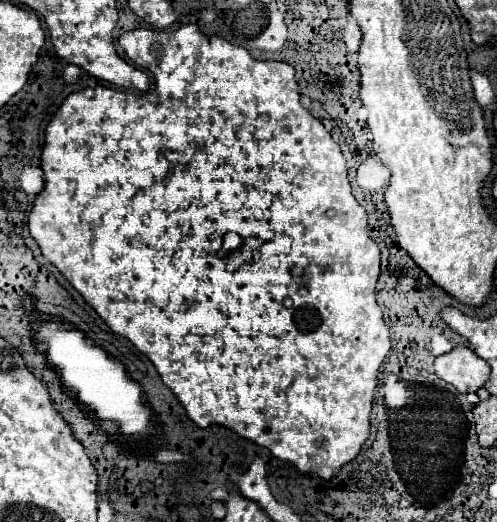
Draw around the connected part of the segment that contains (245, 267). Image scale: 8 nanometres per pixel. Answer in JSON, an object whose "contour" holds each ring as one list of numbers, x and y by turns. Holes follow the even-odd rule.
{"contour":[[183,25,181,29,177,31,155,31,155,29,135,29,135,31,129,31,125,35,119,37,119,43,125,51,125,55,135,63,135,65,143,65,147,71,153,71,153,77,155,77,155,89,153,91,147,91,143,95,129,95,125,99,115,99,113,95,103,95,103,89,81,89,73,95,69,95,63,105,59,107,57,115,51,119,51,123,47,125,47,133,45,133,45,145,43,145,43,155,41,155,41,169,45,173,45,189,35,197,35,205,29,213,29,231,31,231,31,237,37,241,37,245,41,247,41,253,45,259,49,259,63,275,65,279,81,293,81,297,97,311,97,315,111,327,113,333,129,339,143,355,147,355,151,359,151,363,157,367,163,383,177,395,177,399,181,401,181,405,185,407,187,411,187,417,197,425,197,427,209,427,209,425,223,425,231,431,235,431,237,435,261,445,261,447,267,447,273,457,281,459,281,461,289,461,293,463,301,473,317,473,321,479,333,479,337,475,337,471,351,463,363,443,367,441,369,437,369,415,371,415,371,407,373,407,373,393,375,393,375,387,377,387,377,373,379,373,379,367,385,359,385,355,389,353,391,349,391,339,389,339,389,329,385,327,385,321,383,321,383,315,381,315,381,309,375,301,375,283,377,283,377,277,379,277,379,247,375,245,375,241,369,237,367,233,367,211,365,207,361,207,355,197,351,195,351,185,347,181,347,167,345,167,345,157,343,153,339,151,339,145,331,139,331,135,325,131,323,123,319,119,315,119,309,111,305,111,299,103,299,93,297,93,297,81,295,81,295,69,287,63,281,63,281,61,259,61,259,59,253,59,247,49,243,47,235,47,231,43,227,43,223,37,217,37,217,35,203,35,199,31,197,25],[225,233,237,233,241,239,243,239,243,245,237,247,235,251,231,251,229,255,225,257,219,257,217,253,221,251,221,243,223,243,223,235],[285,299,291,299,293,305,291,307,285,307]]}

